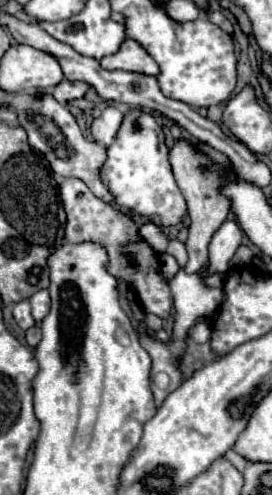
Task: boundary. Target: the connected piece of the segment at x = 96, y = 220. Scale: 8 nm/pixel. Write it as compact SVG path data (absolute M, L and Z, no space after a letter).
M67 178L61 184L61 198L67 212L65 240L71 244L81 244L81 242L101 244L109 256L107 260L109 274L123 278L127 286L135 290L137 300L141 300L145 312L157 314L159 318L167 318L173 308L173 298L169 286L159 276L159 254L137 234L135 222L115 206L99 202L99 198L95 198L91 190L79 180Z

